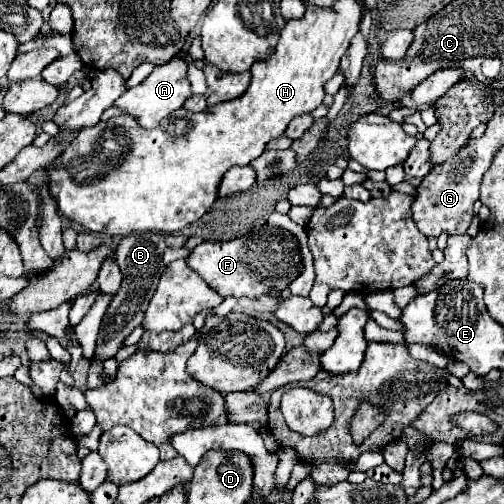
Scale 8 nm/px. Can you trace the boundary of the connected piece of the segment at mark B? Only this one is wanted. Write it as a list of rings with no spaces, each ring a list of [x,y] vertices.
[[[140,233],[140,235],[128,235],[120,241],[116,247],[116,263],[122,271],[122,289],[120,295],[116,295],[102,319],[100,335],[96,341],[96,351],[92,361],[106,361],[110,357],[116,357],[116,353],[122,349],[124,339],[142,323],[146,307],[156,293],[158,279],[162,271],[166,269],[162,261],[162,253],[166,247],[182,247],[188,241],[184,235],[164,235],[164,233]]]

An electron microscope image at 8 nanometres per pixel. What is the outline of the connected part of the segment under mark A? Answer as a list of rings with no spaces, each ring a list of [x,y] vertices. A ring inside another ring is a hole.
[[[178,53],[168,63],[160,65],[160,67],[154,67],[154,71],[138,87],[128,89],[114,105],[124,109],[128,115],[136,117],[142,127],[152,129],[152,127],[160,125],[160,121],[164,117],[168,117],[172,111],[180,109],[192,95],[194,93],[192,93],[190,81],[188,81],[188,63],[184,61],[184,55]]]

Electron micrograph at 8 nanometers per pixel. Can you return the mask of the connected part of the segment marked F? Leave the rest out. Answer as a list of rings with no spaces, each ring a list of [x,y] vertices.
[[[262,225],[254,233],[230,241],[204,241],[188,257],[188,265],[222,297],[258,299],[272,291],[280,297],[282,291],[302,273],[302,253],[298,239],[282,227]]]

